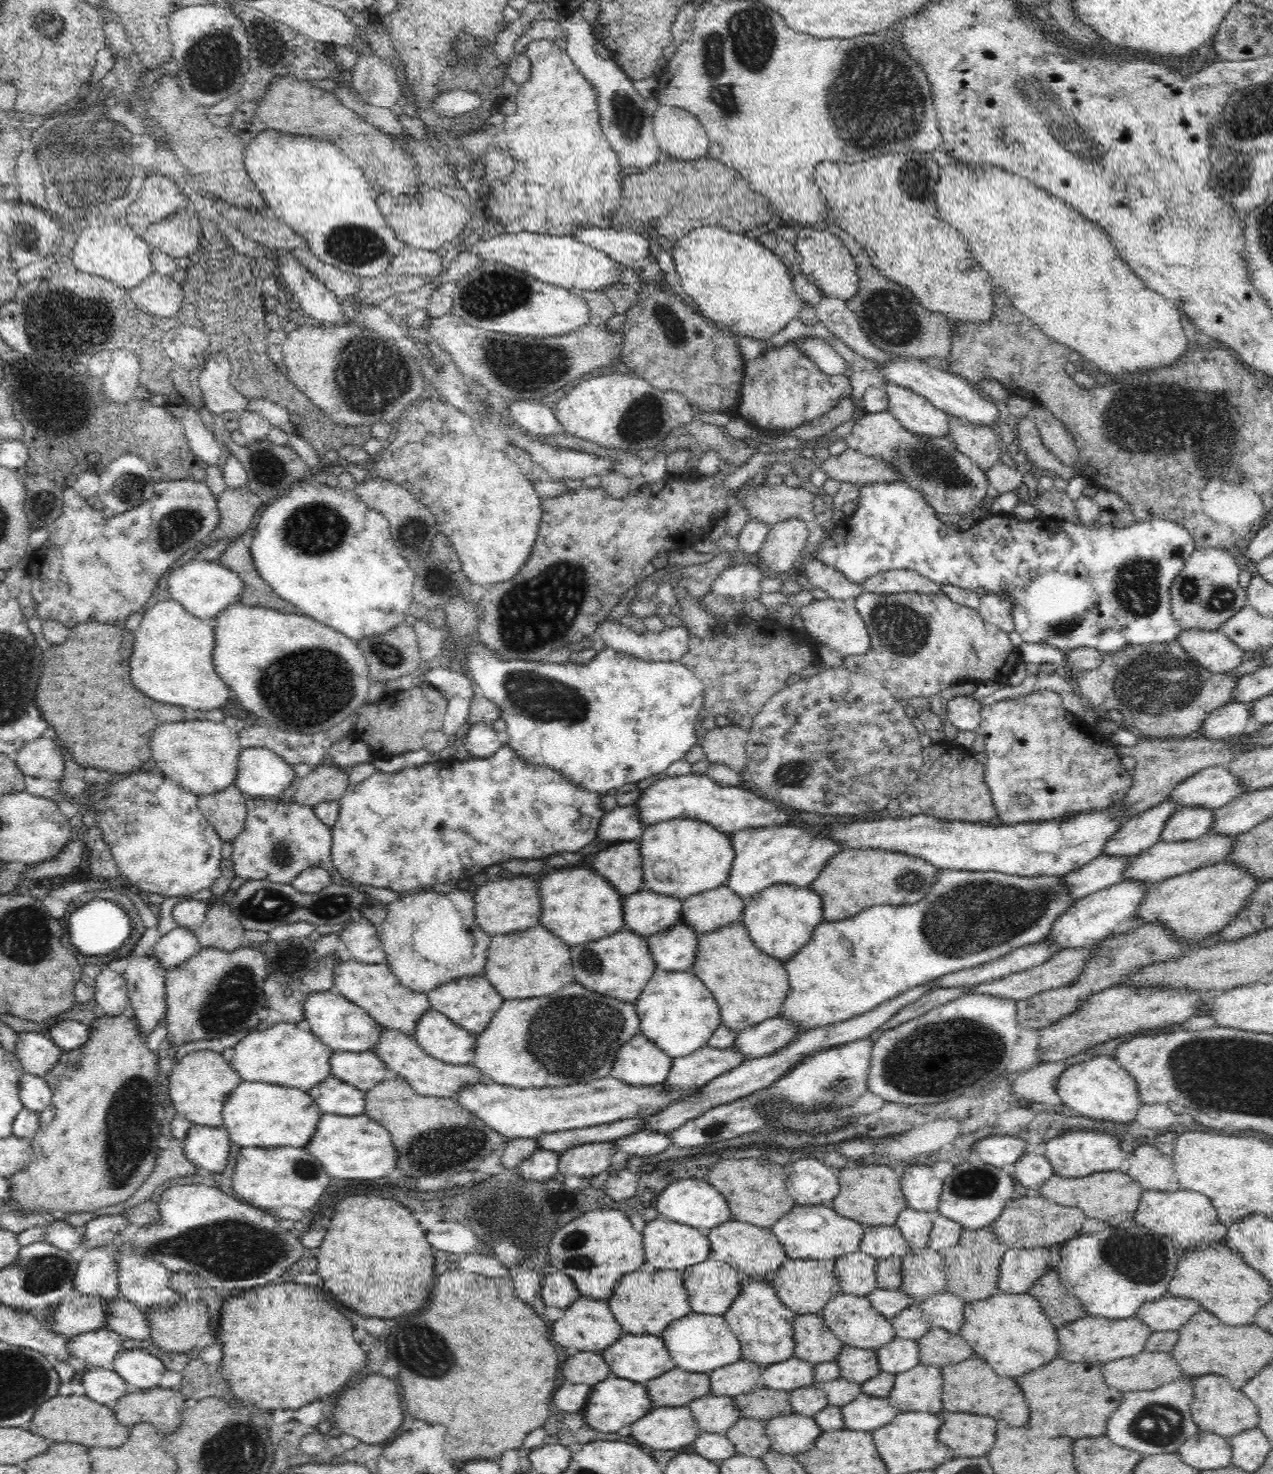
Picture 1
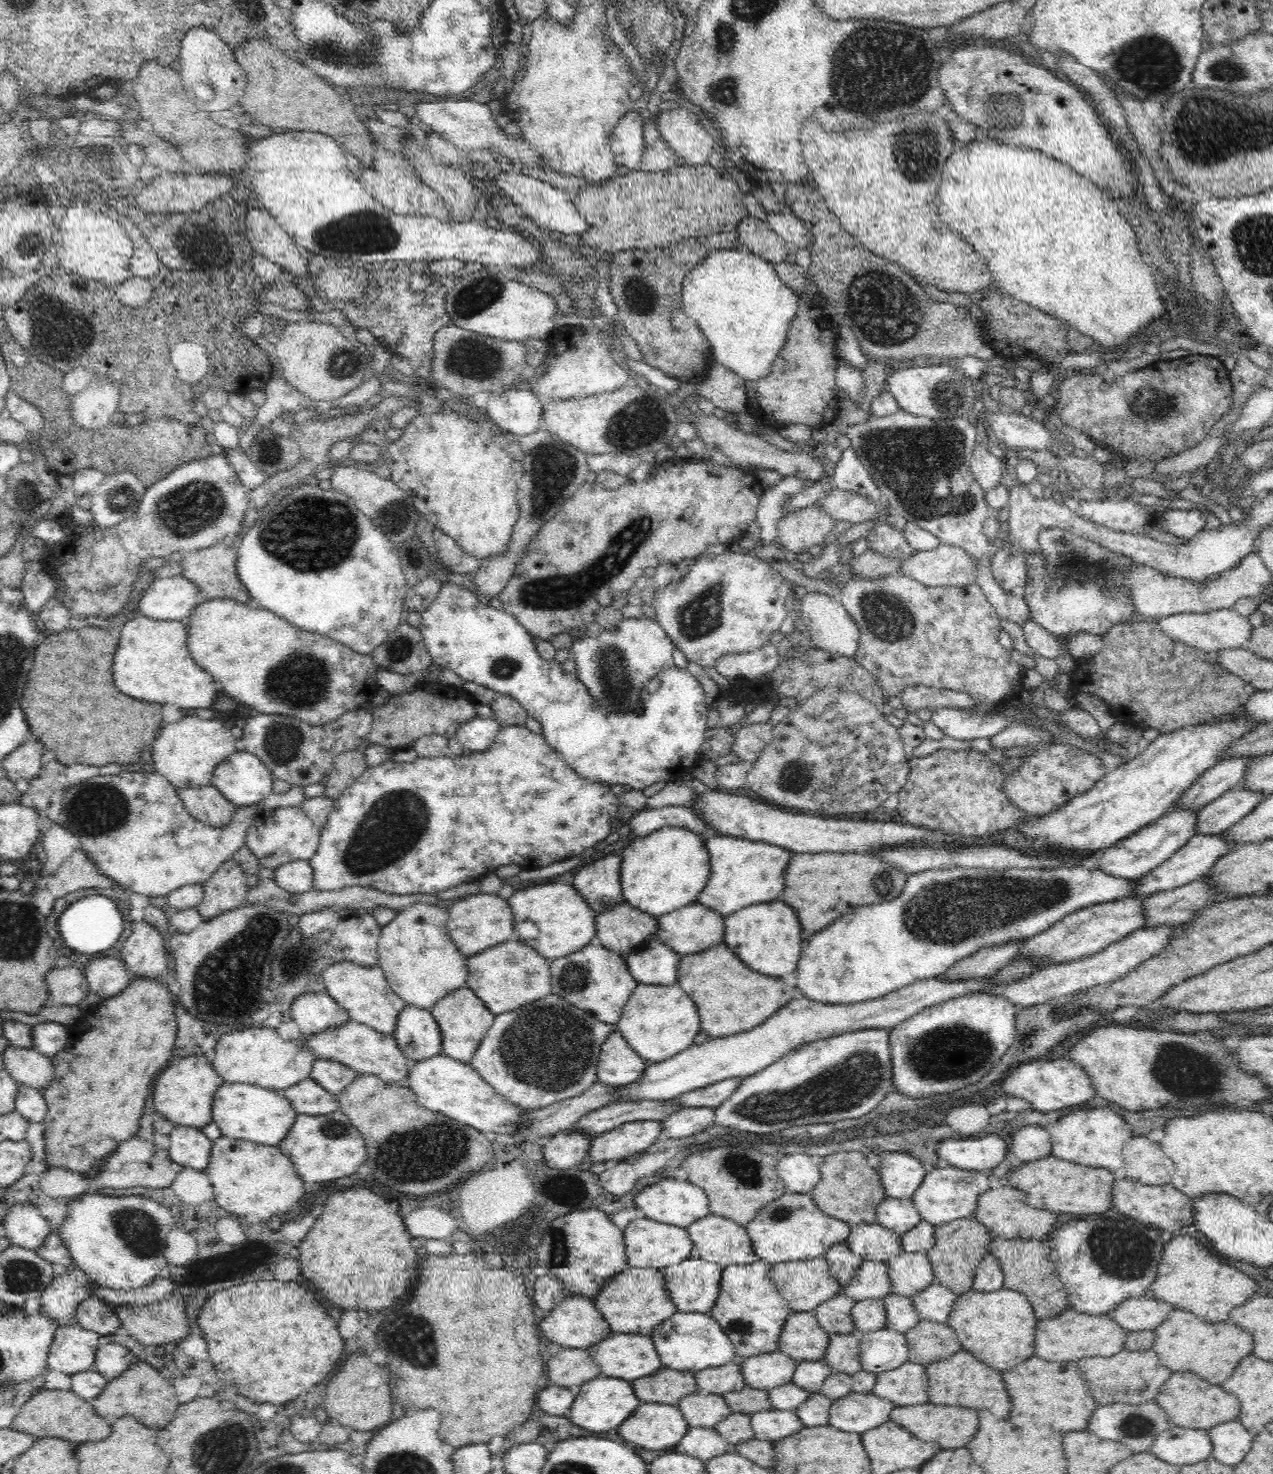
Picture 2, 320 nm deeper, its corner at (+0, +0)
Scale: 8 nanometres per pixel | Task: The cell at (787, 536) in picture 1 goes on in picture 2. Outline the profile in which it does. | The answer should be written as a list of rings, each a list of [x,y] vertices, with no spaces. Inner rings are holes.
[[[818,504],[790,511],[777,524],[779,542],[790,552],[799,554],[818,546],[834,530],[836,521]]]

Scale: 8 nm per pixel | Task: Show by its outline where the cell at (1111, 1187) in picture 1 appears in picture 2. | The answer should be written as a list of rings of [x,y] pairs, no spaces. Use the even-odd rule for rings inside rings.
[[[1052,1154],[1033,1161],[1022,1162],[1020,1166],[1010,1171],[1010,1174],[1018,1180],[1016,1189],[1027,1194],[1025,1203],[1037,1209],[1054,1211],[1056,1214],[1068,1212],[1068,1214],[1096,1214],[1113,1210],[1112,1187],[1116,1182],[1116,1174],[1112,1174],[1108,1169],[1085,1167],[1083,1164],[1072,1163],[1062,1160]]]

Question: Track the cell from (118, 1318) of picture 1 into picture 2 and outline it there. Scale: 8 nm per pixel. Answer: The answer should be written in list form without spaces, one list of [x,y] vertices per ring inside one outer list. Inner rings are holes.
[[[94,1296],[80,1302],[73,1316],[73,1322],[82,1328],[100,1333],[104,1340],[121,1326],[114,1309]]]

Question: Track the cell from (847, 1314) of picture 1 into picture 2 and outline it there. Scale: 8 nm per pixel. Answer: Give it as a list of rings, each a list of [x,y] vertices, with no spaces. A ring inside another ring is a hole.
[[[838,1294],[819,1304],[814,1309],[819,1325],[830,1334],[855,1334],[851,1317],[855,1302],[856,1300],[850,1296]]]

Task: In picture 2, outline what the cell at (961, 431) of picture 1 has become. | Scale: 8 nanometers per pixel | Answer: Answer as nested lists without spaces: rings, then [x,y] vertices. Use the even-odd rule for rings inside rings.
[[[979,443],[976,444],[971,460],[971,471],[984,492],[996,488],[1003,482],[1000,461],[1001,459],[992,455],[988,449],[984,449]]]

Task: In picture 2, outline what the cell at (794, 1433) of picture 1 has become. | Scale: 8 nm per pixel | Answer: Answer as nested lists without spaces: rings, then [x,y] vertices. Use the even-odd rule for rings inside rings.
[[[772,1408],[752,1413],[749,1417],[755,1437],[765,1441],[783,1439],[805,1427],[795,1411]]]

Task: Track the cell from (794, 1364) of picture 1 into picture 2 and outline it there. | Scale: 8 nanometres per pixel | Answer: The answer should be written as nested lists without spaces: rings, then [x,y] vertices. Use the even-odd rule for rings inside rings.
[[[779,1350],[742,1358],[739,1362],[745,1384],[766,1391],[792,1382],[799,1363]]]

